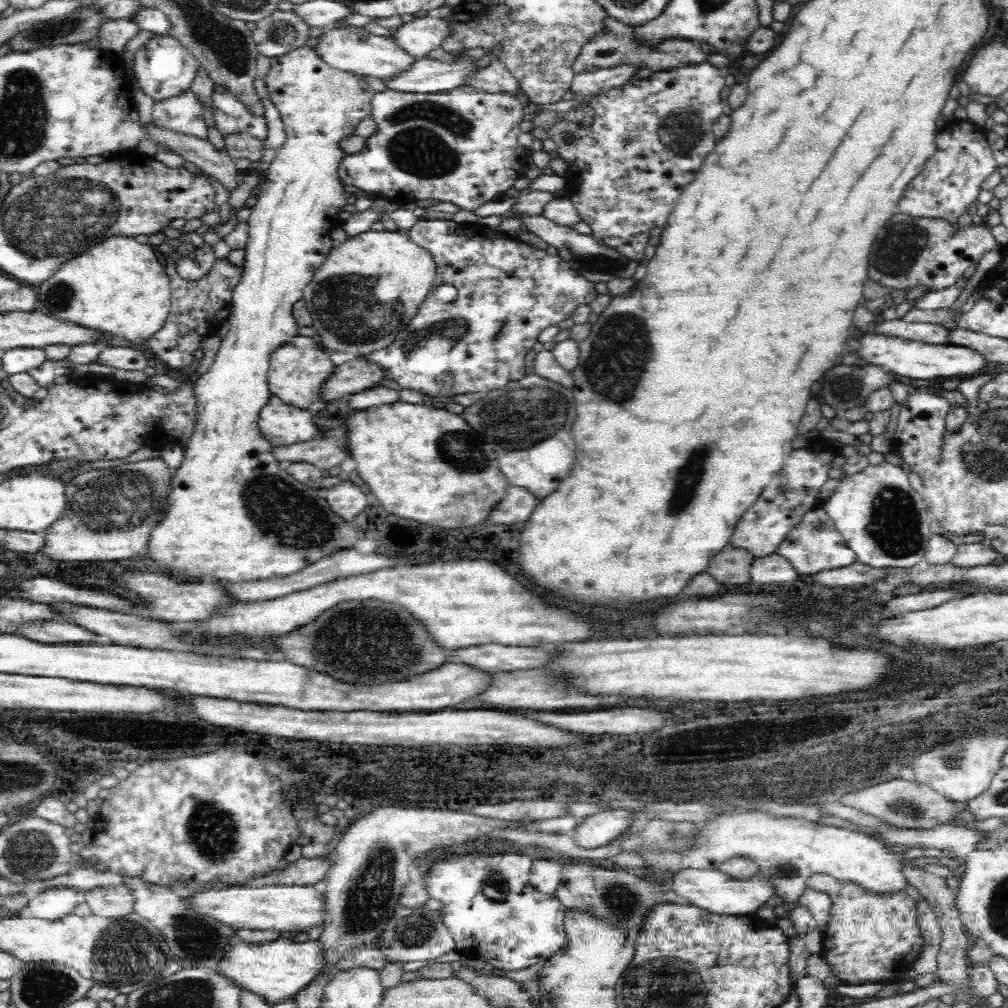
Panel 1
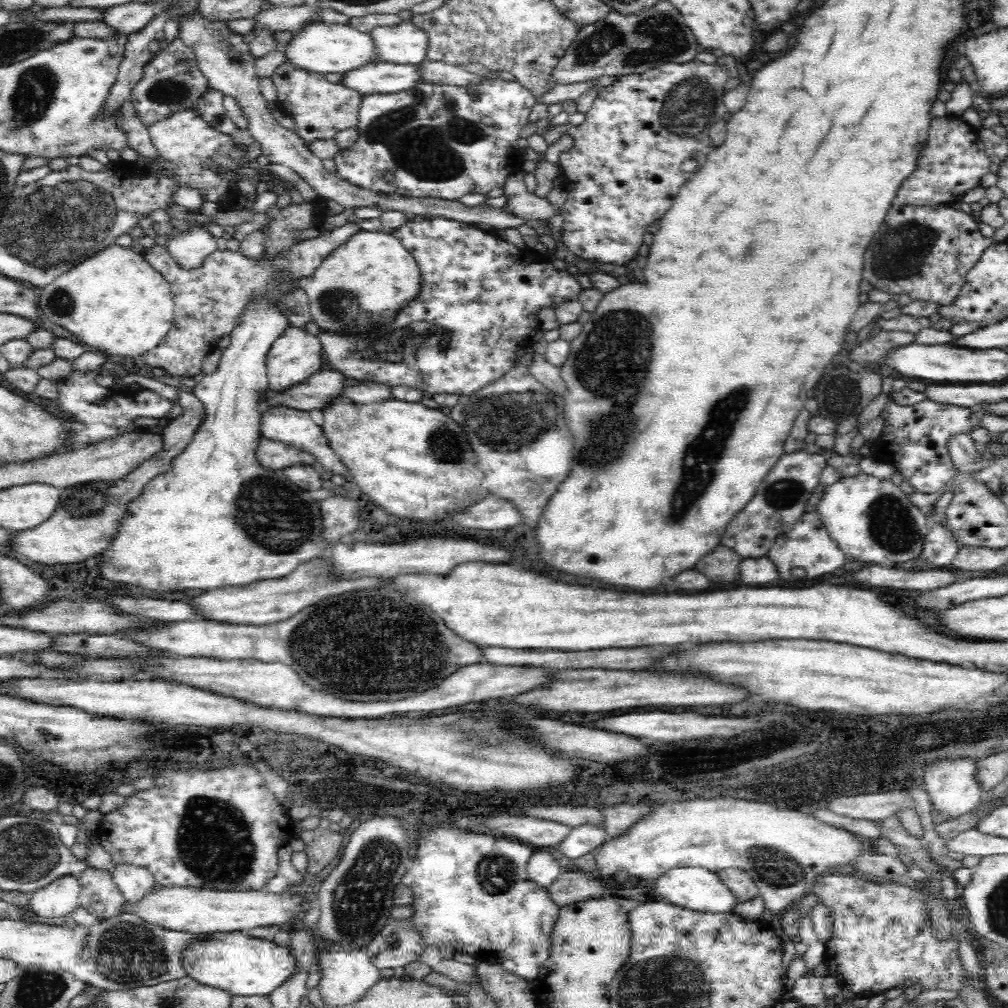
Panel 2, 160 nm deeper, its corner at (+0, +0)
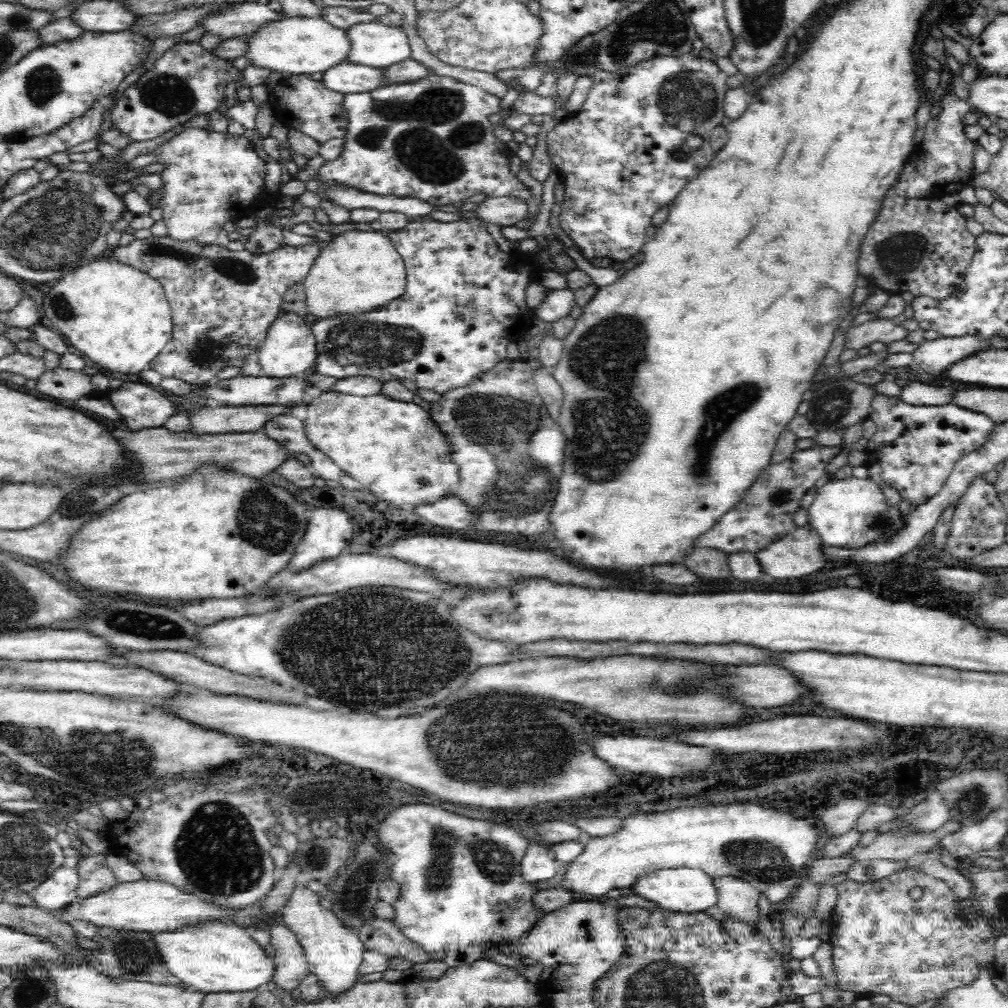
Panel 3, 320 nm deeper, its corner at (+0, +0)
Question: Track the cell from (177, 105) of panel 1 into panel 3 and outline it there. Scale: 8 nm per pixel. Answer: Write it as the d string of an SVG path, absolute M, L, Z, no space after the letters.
M182 128L178 134L170 136L170 138L164 140L162 144L158 144L158 146L152 150L152 154L154 154L156 162L164 168L160 173L163 182L163 192L161 199L159 200L159 209L163 210L162 219L167 227L167 234L174 242L189 242L189 244L197 244L197 246L212 246L212 244L217 244L216 238L218 238L218 233L220 232L220 229L223 228L225 222L230 220L236 221L241 217L252 215L254 212L254 206L257 206L256 202L262 199L268 199L270 197L278 199L276 196L271 196L271 194L264 189L266 164L258 156L256 150L254 150L254 143L252 143L249 138L246 138L246 136L234 136L229 134L228 131L216 132L208 131L207 129L200 130L200 128Z

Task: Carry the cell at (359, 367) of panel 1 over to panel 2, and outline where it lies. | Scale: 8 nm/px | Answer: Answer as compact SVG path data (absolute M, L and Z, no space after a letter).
M336 367L324 368L320 372L316 372L314 376L308 378L306 382L292 386L290 390L280 393L267 393L266 406L270 405L288 405L290 408L296 408L303 411L308 410L324 410L324 406L328 406L328 402L340 398L340 394L346 390L346 382L350 377Z

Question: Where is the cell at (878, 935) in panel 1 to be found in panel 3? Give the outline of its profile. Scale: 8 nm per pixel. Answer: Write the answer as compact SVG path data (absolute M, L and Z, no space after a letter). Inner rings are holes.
M907 867L902 872L894 872L871 883L847 879L836 884L836 890L838 898L831 912L829 925L832 936L829 943L832 945L833 967L840 989L854 992L859 997L887 995L896 1003L914 1007L944 997L955 989L971 986L982 967L989 970L997 937L982 916L972 916L970 928L964 928L959 901L950 887L924 871ZM914 888L922 890L918 900L910 896Z

